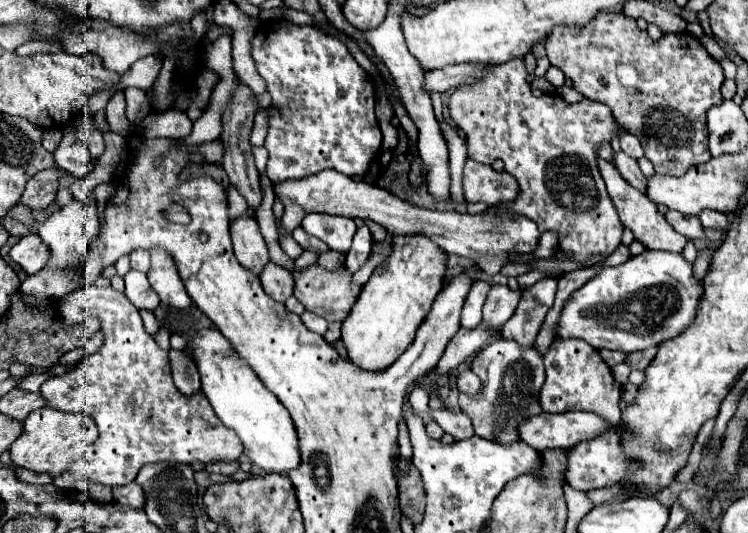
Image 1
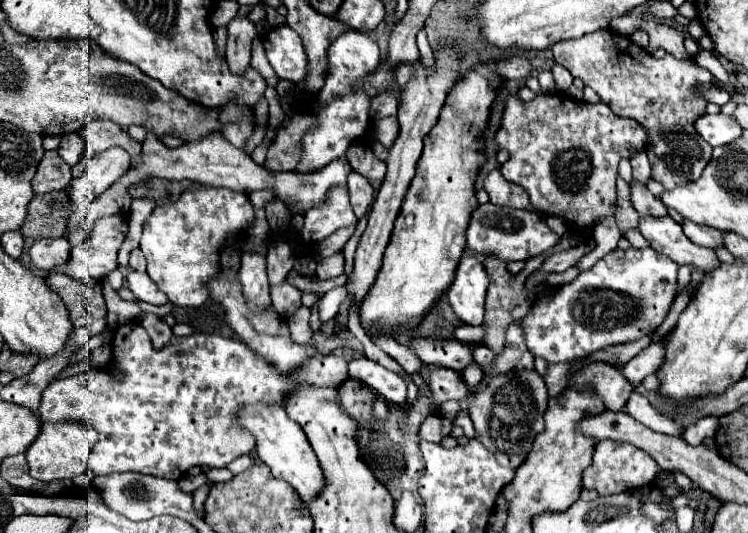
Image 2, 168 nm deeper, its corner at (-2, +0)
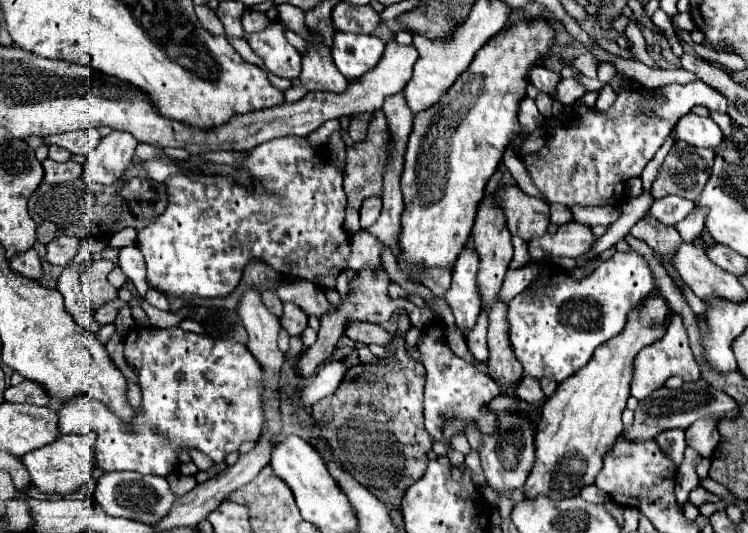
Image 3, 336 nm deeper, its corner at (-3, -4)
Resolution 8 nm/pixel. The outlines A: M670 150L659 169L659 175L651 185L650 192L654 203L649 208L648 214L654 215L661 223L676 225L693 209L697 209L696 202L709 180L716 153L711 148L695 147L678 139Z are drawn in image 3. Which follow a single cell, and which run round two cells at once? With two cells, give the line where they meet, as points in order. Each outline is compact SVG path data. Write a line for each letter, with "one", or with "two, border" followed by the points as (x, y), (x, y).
A: two, border (654, 200), (665, 195), (675, 194), (695, 202)

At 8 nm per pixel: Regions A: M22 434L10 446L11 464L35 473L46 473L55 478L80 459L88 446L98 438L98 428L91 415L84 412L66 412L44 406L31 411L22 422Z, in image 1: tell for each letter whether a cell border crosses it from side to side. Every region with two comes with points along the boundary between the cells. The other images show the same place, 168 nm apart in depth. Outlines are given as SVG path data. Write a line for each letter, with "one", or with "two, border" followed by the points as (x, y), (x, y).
A: one

